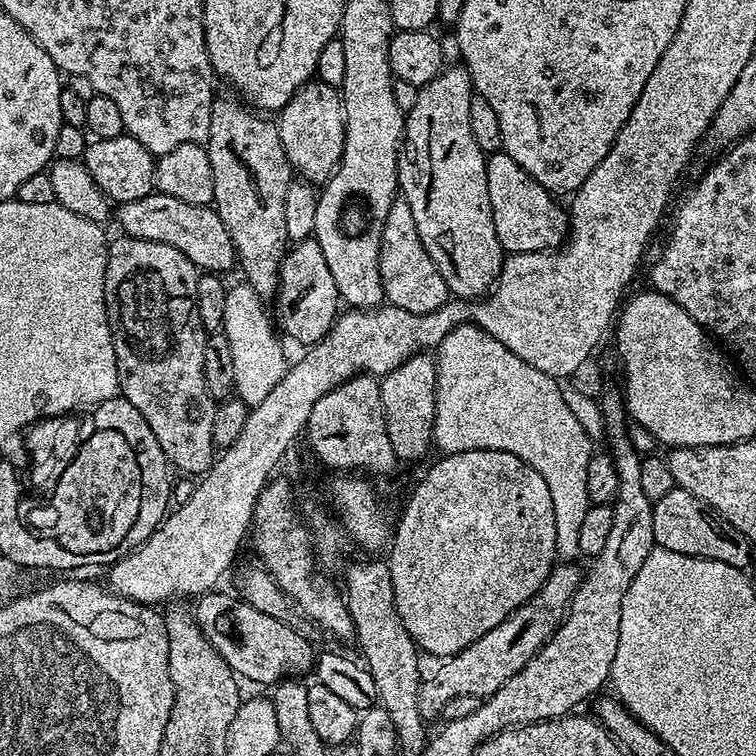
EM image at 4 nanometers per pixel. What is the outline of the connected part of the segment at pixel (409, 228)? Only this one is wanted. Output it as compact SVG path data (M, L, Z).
M402 198L393 200L390 214L386 214L386 226L382 230L382 246L380 247L380 273L385 301L396 308L410 310L410 314L430 314L450 299L446 282L442 274L438 274L438 266L434 266L434 258L426 254L426 246L422 246L422 238L418 238L418 226L414 226L414 213L410 210L409 203Z

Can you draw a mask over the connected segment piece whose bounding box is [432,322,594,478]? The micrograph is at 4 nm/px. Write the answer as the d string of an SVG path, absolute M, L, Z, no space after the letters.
M465 322L455 327L437 348L435 361L436 408L432 439L441 455L476 449L502 450L522 458L542 478L548 476L548 472L544 472L544 464L572 468L572 464L576 464L576 452L572 452L572 448L584 448L584 452L580 452L580 460L584 460L584 456L594 455L593 439L568 408L559 381L535 370L534 366L522 361L476 324Z

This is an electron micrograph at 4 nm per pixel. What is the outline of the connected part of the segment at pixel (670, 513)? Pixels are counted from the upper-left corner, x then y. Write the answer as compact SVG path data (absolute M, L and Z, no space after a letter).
M672 488L666 498L655 501L652 505L654 514L654 538L657 548L674 550L674 554L686 554L687 556L701 556L714 562L726 562L726 566L747 569L752 560L754 545L714 506L706 506L702 498L694 498L690 490Z

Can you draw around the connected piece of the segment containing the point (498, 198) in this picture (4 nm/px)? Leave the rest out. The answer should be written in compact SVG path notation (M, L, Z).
M503 150L493 152L487 157L488 165L486 166L486 186L490 189L490 210L494 214L494 231L498 233L498 242L504 247L505 253L514 252L547 252L555 250L564 243L568 229L570 227L570 216L560 204L556 204L557 197L551 192L547 192L541 184L514 158L510 158Z

